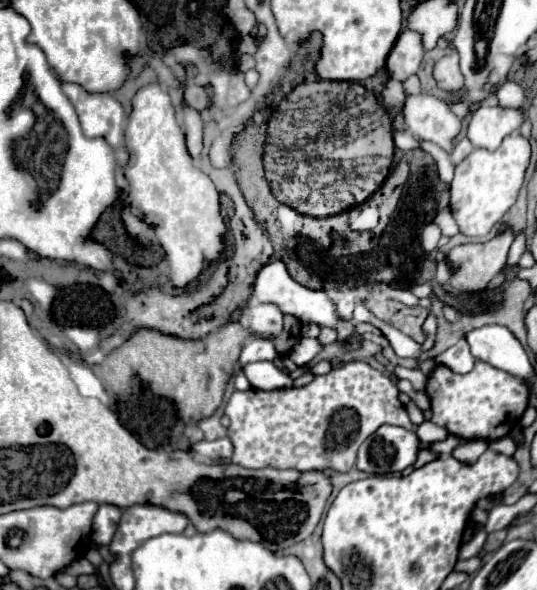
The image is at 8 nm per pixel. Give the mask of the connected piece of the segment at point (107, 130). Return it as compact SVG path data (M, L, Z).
M64 83L62 89L72 101L86 137L104 137L114 149L124 143L128 117L124 107L110 93L92 95L74 83Z

